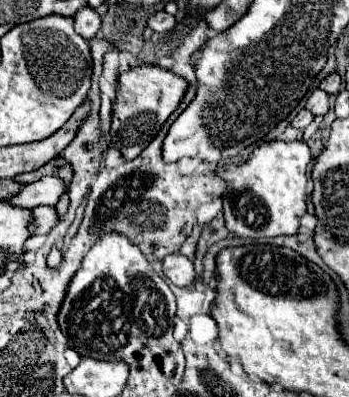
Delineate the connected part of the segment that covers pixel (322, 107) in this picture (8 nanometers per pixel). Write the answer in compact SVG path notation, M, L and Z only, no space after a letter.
M314 89L312 95L308 97L306 109L314 115L326 115L328 113L328 95L322 89Z

